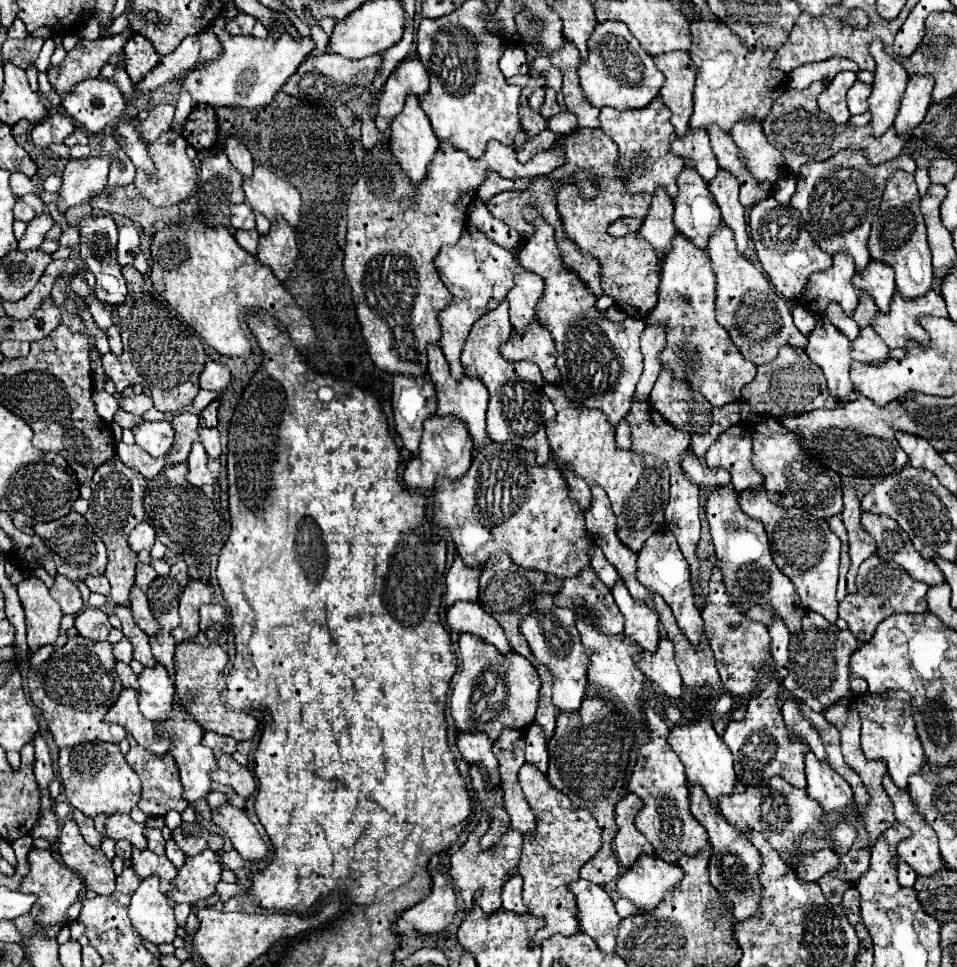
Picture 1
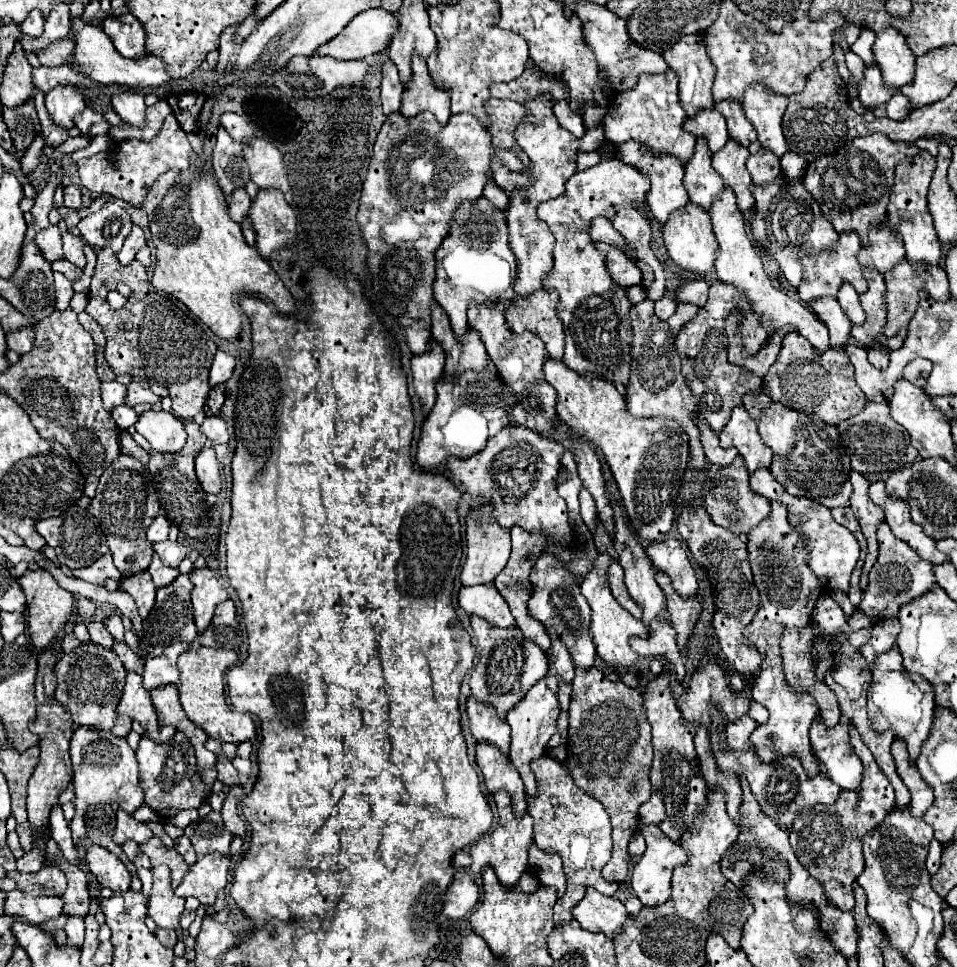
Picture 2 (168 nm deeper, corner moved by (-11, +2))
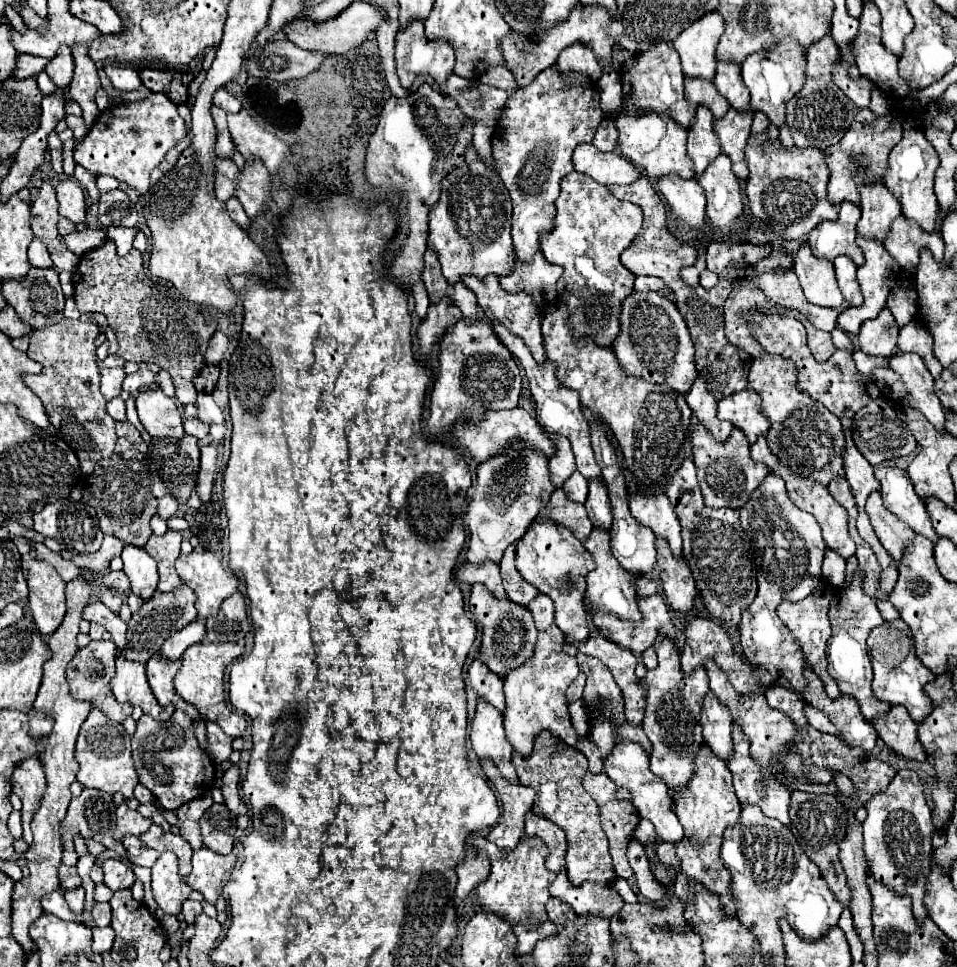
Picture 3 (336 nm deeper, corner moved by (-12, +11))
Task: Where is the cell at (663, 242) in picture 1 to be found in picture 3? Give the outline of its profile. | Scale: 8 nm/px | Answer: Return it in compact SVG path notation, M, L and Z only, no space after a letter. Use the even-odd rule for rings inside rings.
M637 113L637 115L617 115L615 119L619 131L619 151L641 169L643 175L649 177L651 183L657 183L663 177L677 175L681 179L695 177L693 165L687 157L687 131L681 129L671 117L655 115L655 113Z

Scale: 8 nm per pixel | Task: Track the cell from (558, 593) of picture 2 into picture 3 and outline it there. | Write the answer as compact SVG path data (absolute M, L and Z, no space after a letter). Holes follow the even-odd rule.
M537 517L517 545L517 571L525 581L529 581L535 589L549 595L555 603L555 623L563 631L563 635L571 637L575 643L585 643L589 639L589 623L587 613L583 611L583 593L585 593L585 575L593 569L591 553L583 547L583 543L547 517Z

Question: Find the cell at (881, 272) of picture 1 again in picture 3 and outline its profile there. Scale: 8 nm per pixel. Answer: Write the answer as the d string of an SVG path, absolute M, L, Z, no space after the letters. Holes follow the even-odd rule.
M881 185L861 187L861 219L857 223L857 233L861 237L875 239L883 243L891 231L891 225L901 217L899 201Z

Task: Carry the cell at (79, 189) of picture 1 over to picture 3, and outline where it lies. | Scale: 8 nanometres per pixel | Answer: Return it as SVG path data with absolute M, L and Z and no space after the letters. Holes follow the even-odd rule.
M63 179L57 185L57 199L59 199L59 215L67 217L73 223L83 223L85 213L87 213L87 205L85 205L85 197L81 187L75 181Z

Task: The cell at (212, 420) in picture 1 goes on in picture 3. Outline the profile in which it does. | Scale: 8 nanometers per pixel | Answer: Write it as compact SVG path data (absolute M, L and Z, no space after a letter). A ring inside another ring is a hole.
M207 365L207 367L197 375L195 389L197 389L199 393L213 393L217 379L219 379L219 365Z

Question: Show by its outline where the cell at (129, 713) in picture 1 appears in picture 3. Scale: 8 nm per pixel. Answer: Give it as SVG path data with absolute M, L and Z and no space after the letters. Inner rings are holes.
M123 655L117 657L117 675L111 681L111 689L117 701L121 703L129 701L131 705L141 707L143 713L161 721L159 713L163 709L161 705L157 705L157 699L153 697L153 691L149 689L149 683L145 677L145 665L129 661Z

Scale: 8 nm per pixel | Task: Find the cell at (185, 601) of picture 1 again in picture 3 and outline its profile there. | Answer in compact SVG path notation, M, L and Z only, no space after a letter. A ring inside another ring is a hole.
M193 551L187 557L179 557L175 567L181 581L187 583L197 597L195 607L199 619L207 619L215 615L221 601L229 597L239 585L237 577L227 573L221 561L209 551L205 553Z

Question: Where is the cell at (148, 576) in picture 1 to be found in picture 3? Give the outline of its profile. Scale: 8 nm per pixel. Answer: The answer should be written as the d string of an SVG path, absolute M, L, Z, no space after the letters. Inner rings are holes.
M167 531L163 537L151 535L151 539L145 545L145 551L157 561L159 567L159 591L169 591L173 585L177 585L179 575L175 571L175 561L179 557L179 545L181 545L181 533Z

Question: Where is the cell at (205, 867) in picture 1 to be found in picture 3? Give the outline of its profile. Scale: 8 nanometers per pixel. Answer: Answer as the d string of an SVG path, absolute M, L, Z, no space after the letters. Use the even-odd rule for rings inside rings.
M207 847L193 853L193 871L185 877L185 883L203 893L205 901L215 905L221 895L223 875L229 873L235 865L233 855L219 855Z

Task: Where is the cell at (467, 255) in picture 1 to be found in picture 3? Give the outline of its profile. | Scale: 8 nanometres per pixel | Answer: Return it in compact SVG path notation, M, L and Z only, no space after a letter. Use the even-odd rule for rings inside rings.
M469 145L463 167L453 169L441 183L441 201L429 213L427 245L437 253L443 277L455 285L465 275L485 279L487 275L509 275L513 271L515 253L511 245L511 201L509 191L501 185L495 165L487 167L479 161Z

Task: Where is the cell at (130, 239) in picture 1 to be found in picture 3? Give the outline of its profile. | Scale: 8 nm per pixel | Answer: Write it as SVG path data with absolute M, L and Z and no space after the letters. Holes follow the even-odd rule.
M113 227L113 229L107 229L107 235L109 235L109 239L115 241L117 253L125 255L133 249L133 239L135 239L137 231L139 229L135 229L135 227Z

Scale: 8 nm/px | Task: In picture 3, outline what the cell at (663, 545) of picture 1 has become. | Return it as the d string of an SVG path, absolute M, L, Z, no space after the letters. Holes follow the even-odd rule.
M641 493L629 495L629 509L631 515L645 527L649 527L657 537L663 537L675 559L683 557L681 549L681 527L677 521L677 515L673 513L667 495L653 495L645 497Z

